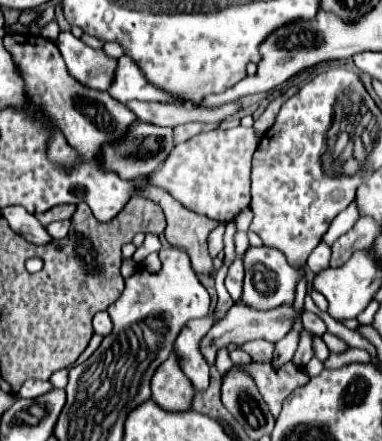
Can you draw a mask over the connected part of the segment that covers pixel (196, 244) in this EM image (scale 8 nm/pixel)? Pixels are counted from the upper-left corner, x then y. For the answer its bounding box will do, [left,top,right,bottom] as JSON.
[138,186,228,274]

